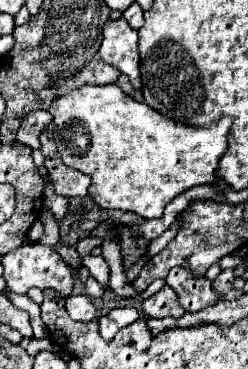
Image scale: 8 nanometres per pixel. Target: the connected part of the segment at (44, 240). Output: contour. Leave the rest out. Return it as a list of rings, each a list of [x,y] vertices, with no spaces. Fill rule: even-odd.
[[[45,207],[44,212],[40,213],[41,222],[44,226],[44,234],[40,239],[40,243],[48,245],[55,249],[56,244],[60,240],[59,223],[54,220],[52,211]]]

